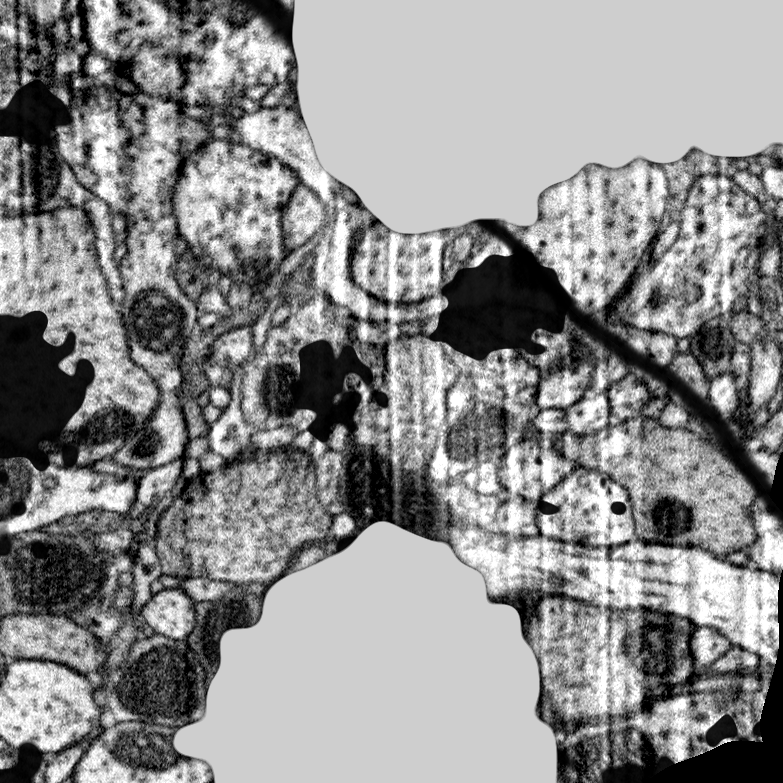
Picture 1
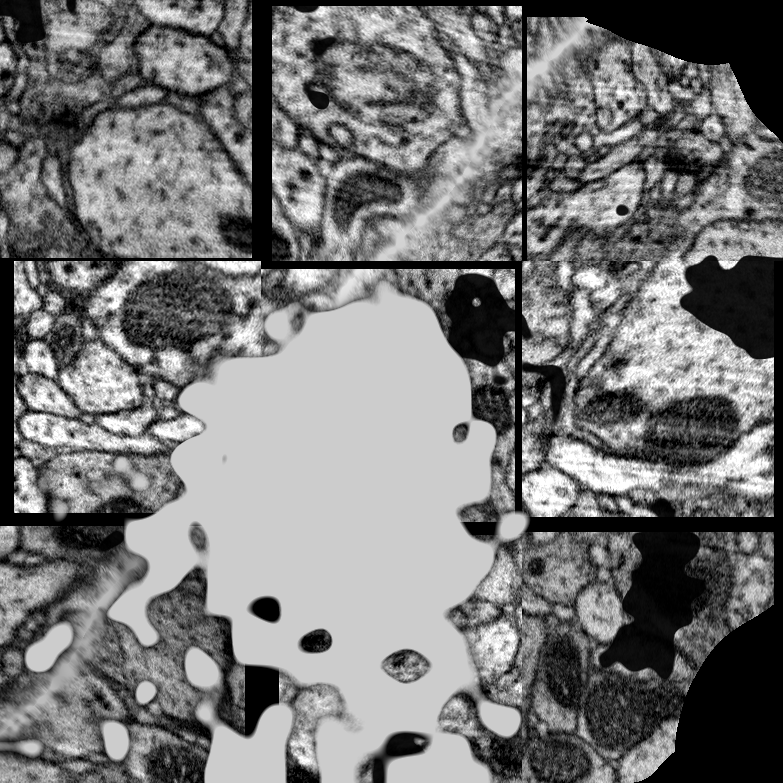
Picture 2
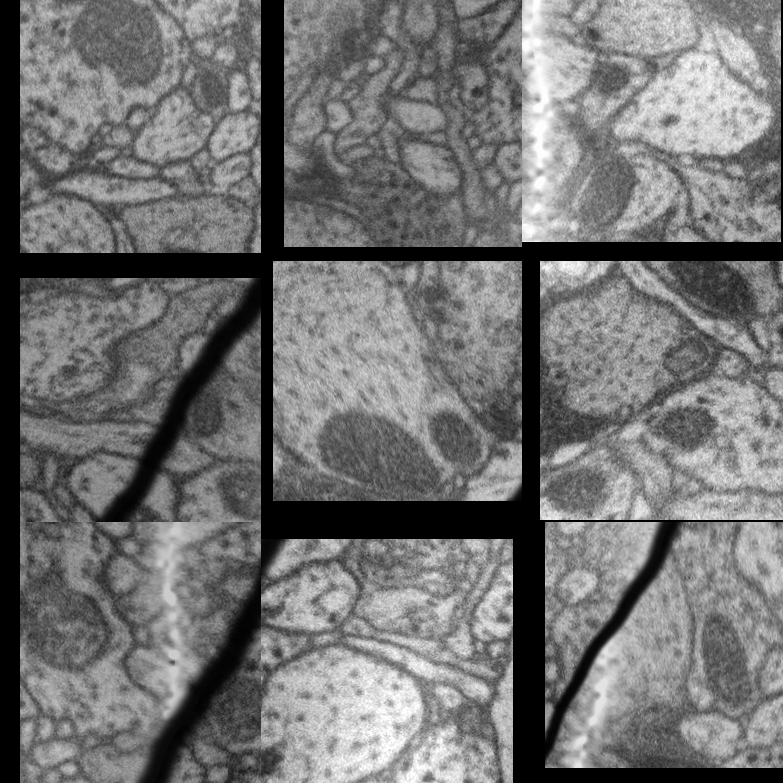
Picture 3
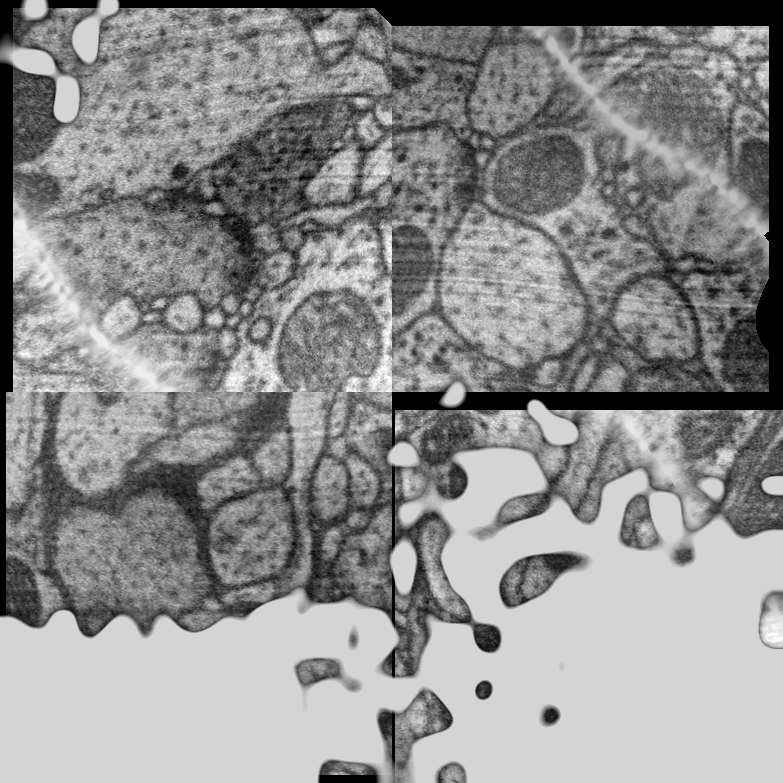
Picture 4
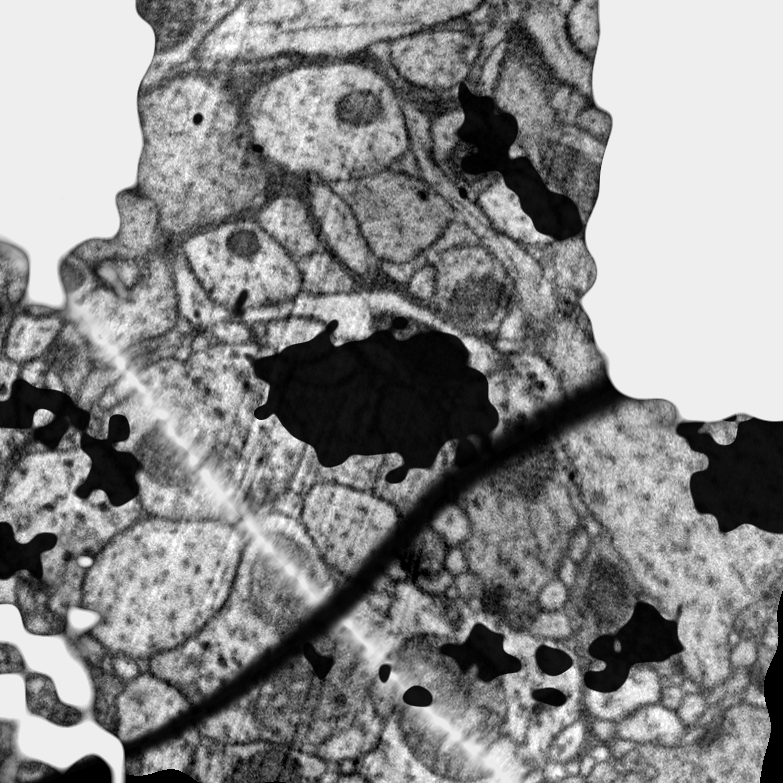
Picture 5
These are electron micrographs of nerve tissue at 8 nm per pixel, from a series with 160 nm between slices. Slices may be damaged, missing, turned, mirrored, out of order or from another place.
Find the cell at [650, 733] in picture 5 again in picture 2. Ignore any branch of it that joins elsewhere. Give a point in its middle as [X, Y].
[623, 153]

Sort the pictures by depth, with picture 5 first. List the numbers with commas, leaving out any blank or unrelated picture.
5, 4, 3, 2, 1

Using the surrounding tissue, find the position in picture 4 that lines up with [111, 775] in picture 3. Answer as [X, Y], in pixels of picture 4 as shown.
[192, 348]

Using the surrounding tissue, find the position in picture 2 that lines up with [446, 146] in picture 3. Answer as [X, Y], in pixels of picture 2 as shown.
[623, 162]

